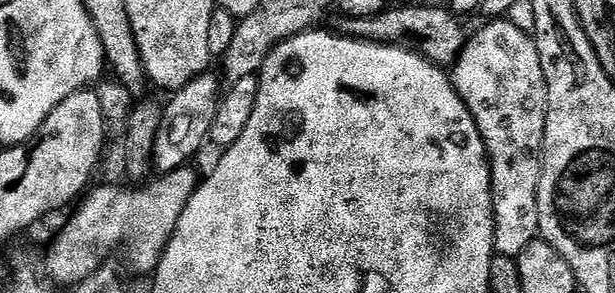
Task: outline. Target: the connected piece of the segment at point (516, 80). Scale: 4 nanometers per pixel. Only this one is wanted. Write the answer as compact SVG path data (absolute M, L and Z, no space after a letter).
M491 19L484 29L466 38L463 50L449 76L457 95L465 103L477 123L477 131L487 148L491 163L491 202L495 212L495 252L500 257L518 258L529 243L539 237L537 219L537 187L543 166L543 136L547 118L545 71L541 71L541 55L537 55L535 38L530 32L518 30L508 19Z

